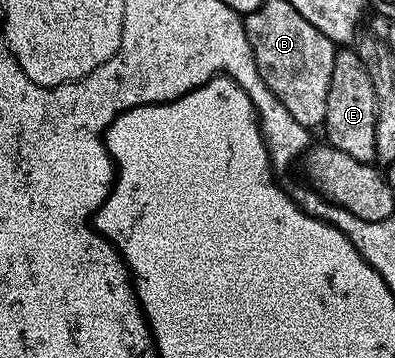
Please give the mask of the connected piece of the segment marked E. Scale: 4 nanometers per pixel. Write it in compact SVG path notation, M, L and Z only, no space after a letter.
M346 48L339 51L336 64L333 66L332 88L328 98L328 116L324 133L327 134L329 145L342 151L352 158L362 163L375 163L378 153L376 152L376 116L378 115L378 101L376 100L376 90L373 87L372 78L368 74L363 61L360 60L353 49Z

